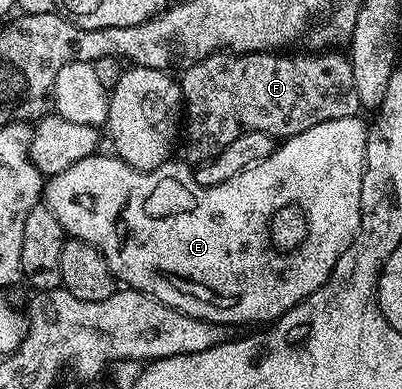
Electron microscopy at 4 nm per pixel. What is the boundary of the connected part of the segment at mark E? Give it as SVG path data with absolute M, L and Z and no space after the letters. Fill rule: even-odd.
M356 115L351 118L335 118L331 122L319 122L319 126L311 126L299 134L282 139L264 160L250 164L248 168L235 174L235 178L210 188L199 186L199 182L195 182L193 177L194 169L185 164L168 162L149 172L140 172L116 155L94 154L83 158L83 162L75 162L75 166L67 166L67 170L48 177L43 184L43 204L51 210L51 214L55 214L55 218L59 218L72 239L94 244L104 254L107 266L111 266L114 277L124 287L146 292L148 296L155 297L183 314L210 320L213 324L234 326L233 324L245 324L250 320L253 326L257 326L262 322L272 322L329 281L335 262L339 262L339 258L349 249L355 234L361 229L361 187L369 141L369 128L361 119L360 115Z

